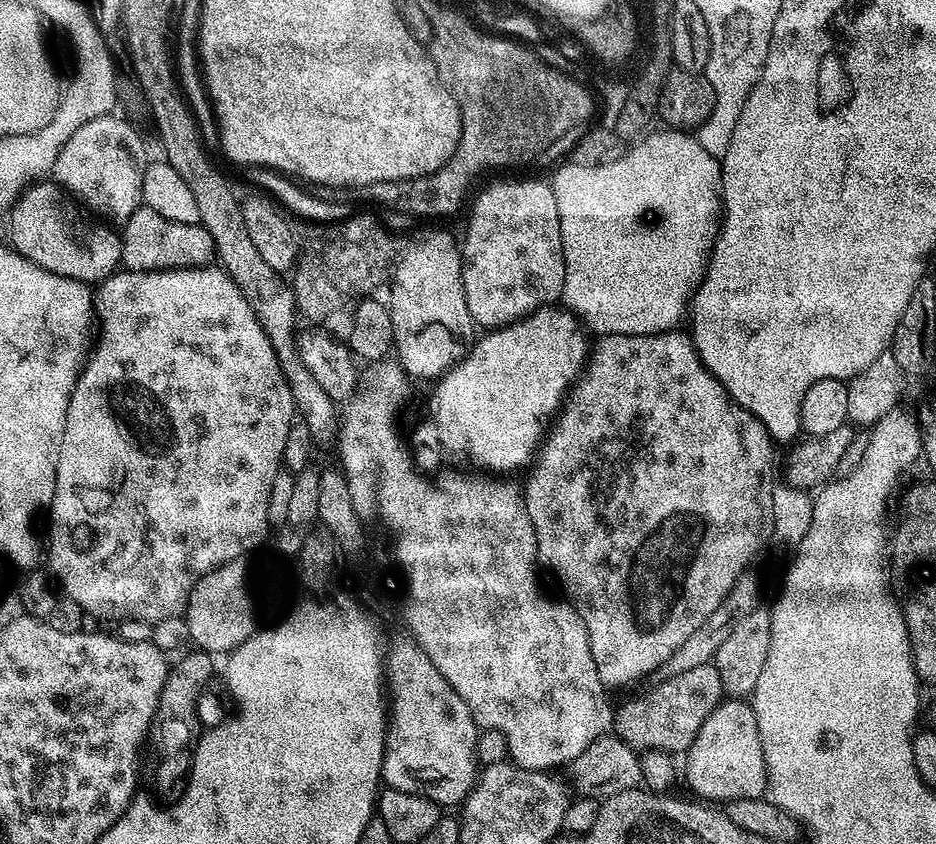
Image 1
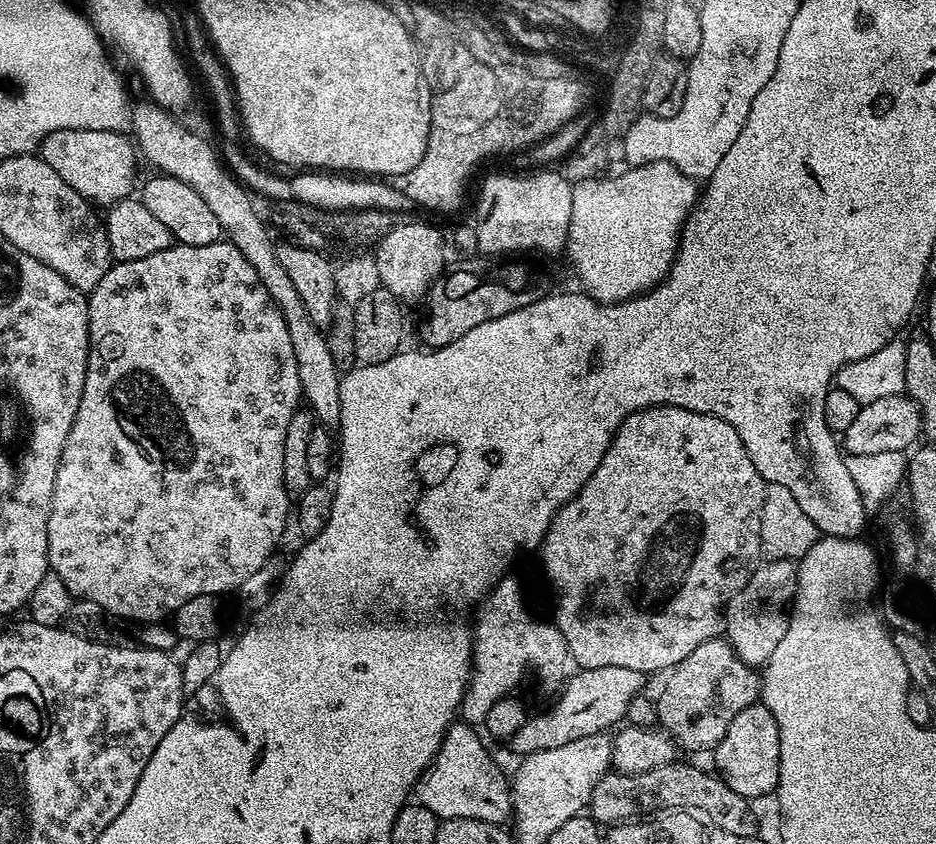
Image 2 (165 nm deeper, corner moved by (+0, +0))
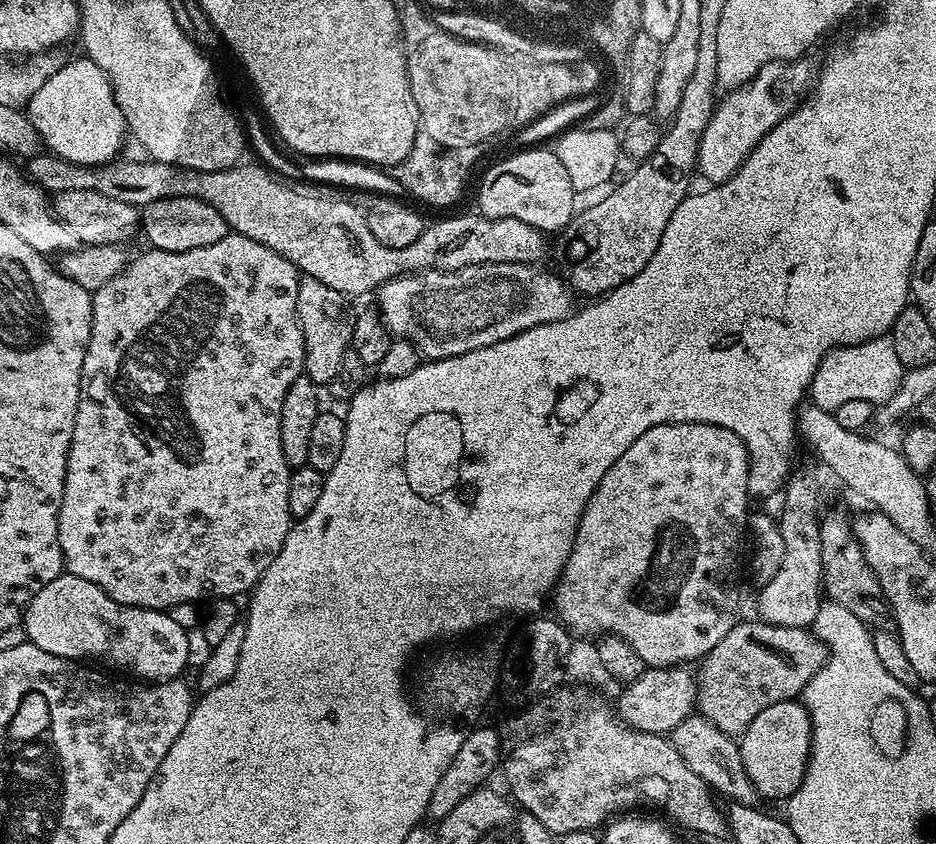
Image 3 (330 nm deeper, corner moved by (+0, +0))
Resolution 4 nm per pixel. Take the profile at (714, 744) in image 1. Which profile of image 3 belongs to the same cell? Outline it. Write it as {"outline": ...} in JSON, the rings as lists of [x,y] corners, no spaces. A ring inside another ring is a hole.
{"outline":[[[799,699],[774,702],[774,706],[766,706],[754,722],[739,737],[742,766],[746,766],[746,774],[750,782],[765,800],[787,801],[796,793],[796,787],[802,782],[804,771],[808,765],[808,751],[812,749],[812,723],[807,710]]]}

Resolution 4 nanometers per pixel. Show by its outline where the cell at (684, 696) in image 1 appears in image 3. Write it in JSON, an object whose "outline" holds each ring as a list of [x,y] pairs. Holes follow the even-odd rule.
{"outline":[[[752,620],[737,622],[730,634],[703,657],[696,682],[695,707],[699,715],[733,738],[743,734],[766,706],[797,699],[826,659],[826,649],[815,632],[776,628]]]}

